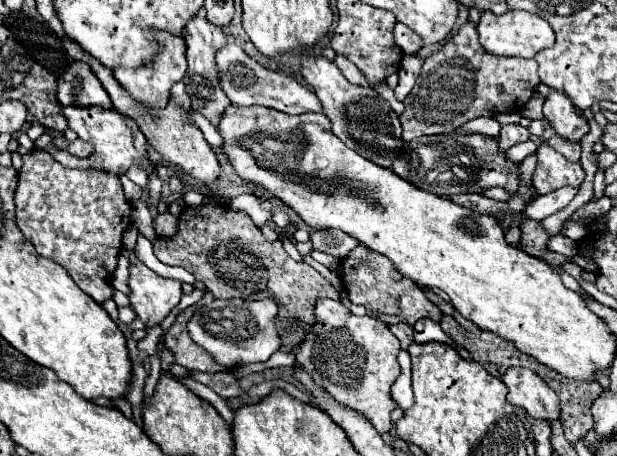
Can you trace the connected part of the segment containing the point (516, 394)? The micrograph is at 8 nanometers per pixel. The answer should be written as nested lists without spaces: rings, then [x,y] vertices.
[[[510,367],[502,375],[502,381],[508,387],[506,399],[510,405],[524,407],[536,419],[558,419],[558,397],[534,371]]]

